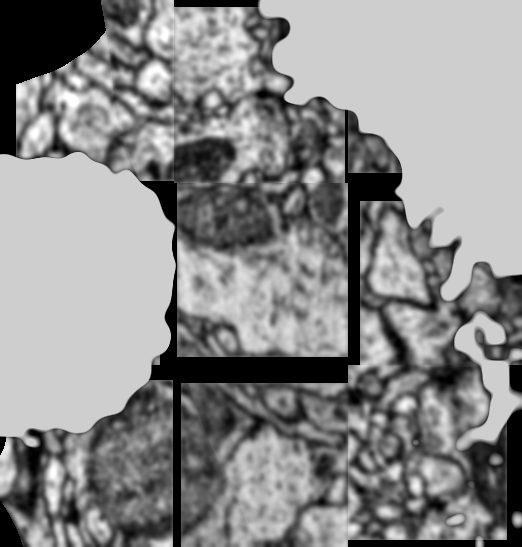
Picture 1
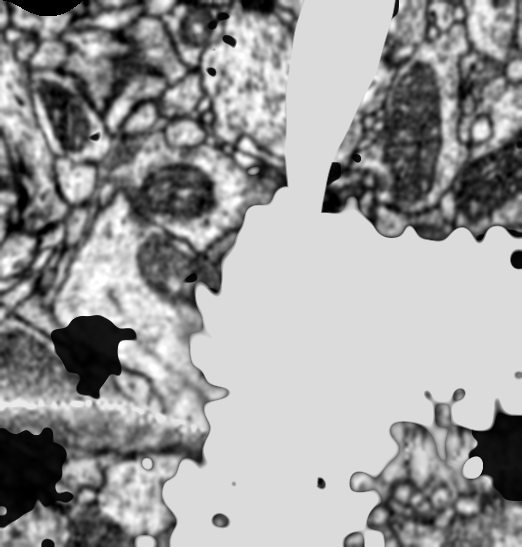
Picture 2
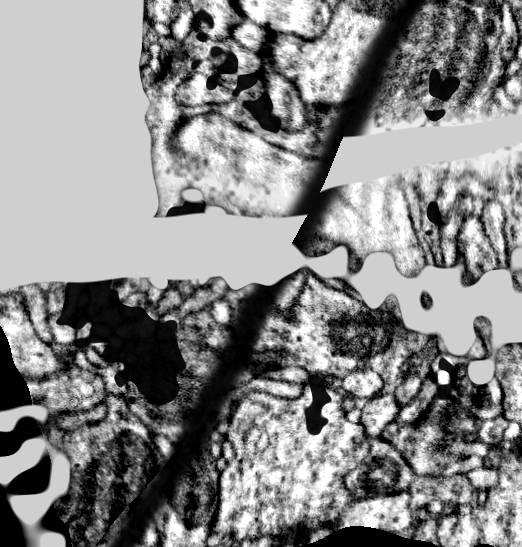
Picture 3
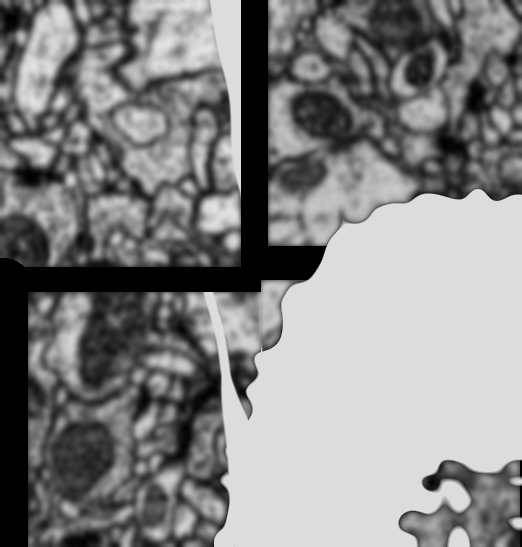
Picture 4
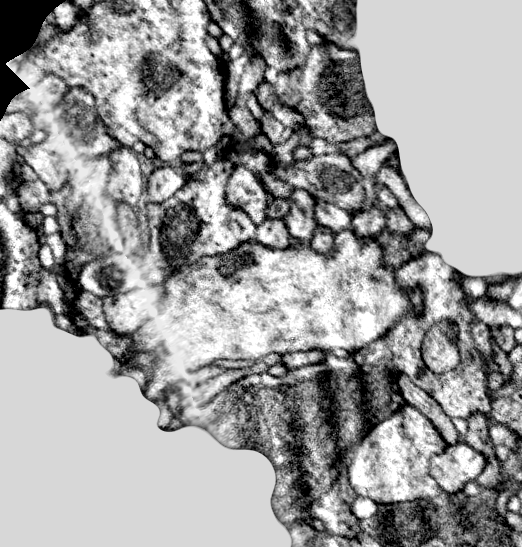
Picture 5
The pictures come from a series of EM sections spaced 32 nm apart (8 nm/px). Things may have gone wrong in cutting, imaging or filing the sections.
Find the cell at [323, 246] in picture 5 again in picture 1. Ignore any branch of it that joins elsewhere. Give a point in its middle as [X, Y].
[295, 202]

